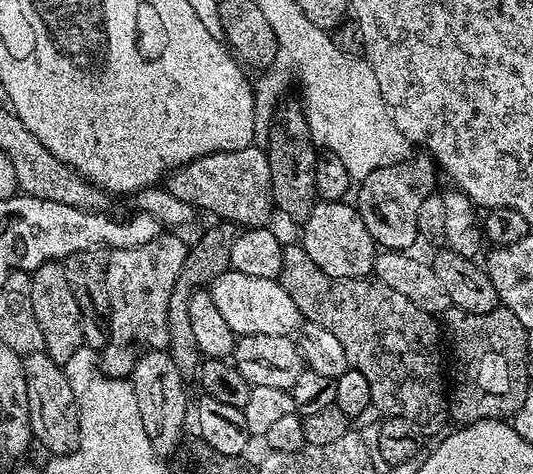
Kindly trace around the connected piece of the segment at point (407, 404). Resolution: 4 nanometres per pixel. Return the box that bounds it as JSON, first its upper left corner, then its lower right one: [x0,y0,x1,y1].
[280,243,450,434]

